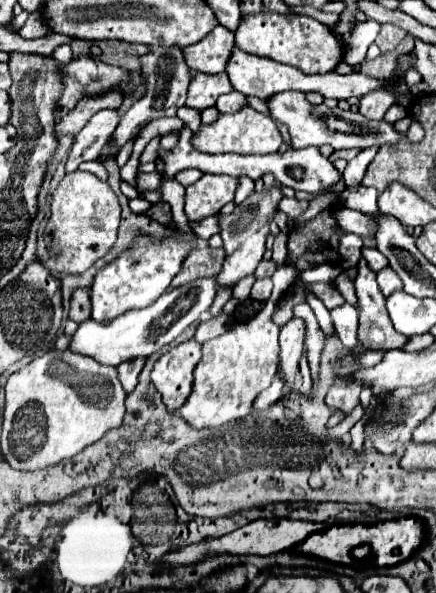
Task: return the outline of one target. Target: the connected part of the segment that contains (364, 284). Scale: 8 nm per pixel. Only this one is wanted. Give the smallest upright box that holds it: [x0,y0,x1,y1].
[356,258,406,350]

